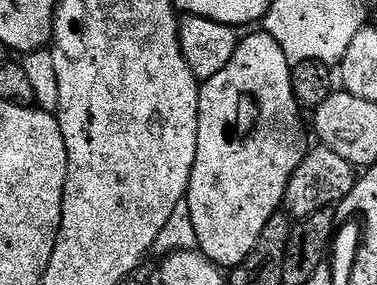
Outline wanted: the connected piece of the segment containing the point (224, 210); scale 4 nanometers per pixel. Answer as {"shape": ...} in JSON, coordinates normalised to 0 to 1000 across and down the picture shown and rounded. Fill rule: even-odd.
{"shape":[[[695,102],[676,105],[668,123],[637,133],[618,200],[607,200],[607,228],[528,309],[523,537],[491,705],[523,818],[525,877],[584,944],[639,930],[660,902],[671,860],[682,860],[682,832],[692,832],[692,804],[703,804],[703,775],[748,730],[767,621],[777,621],[820,526],[793,421],[798,379],[777,340],[777,225],[719,123]]]}

